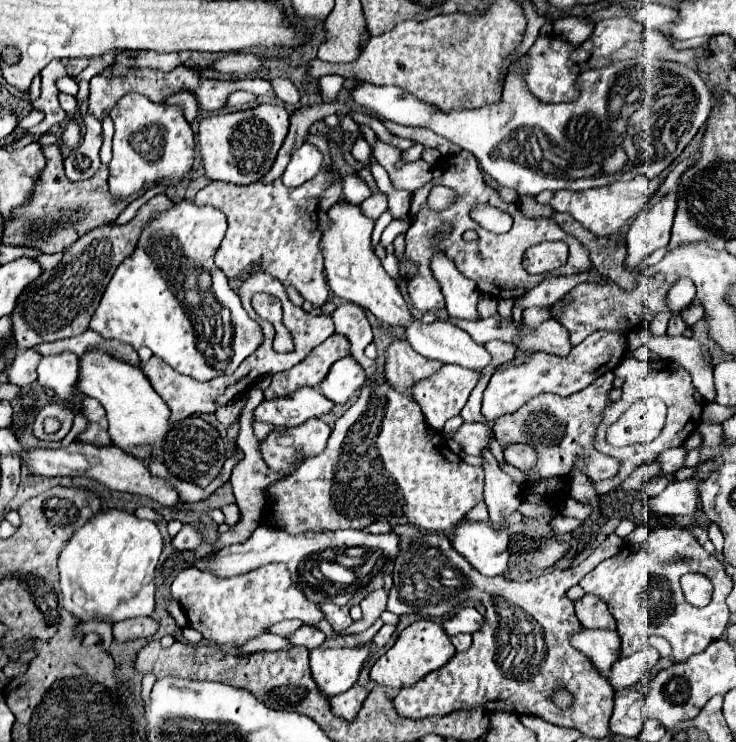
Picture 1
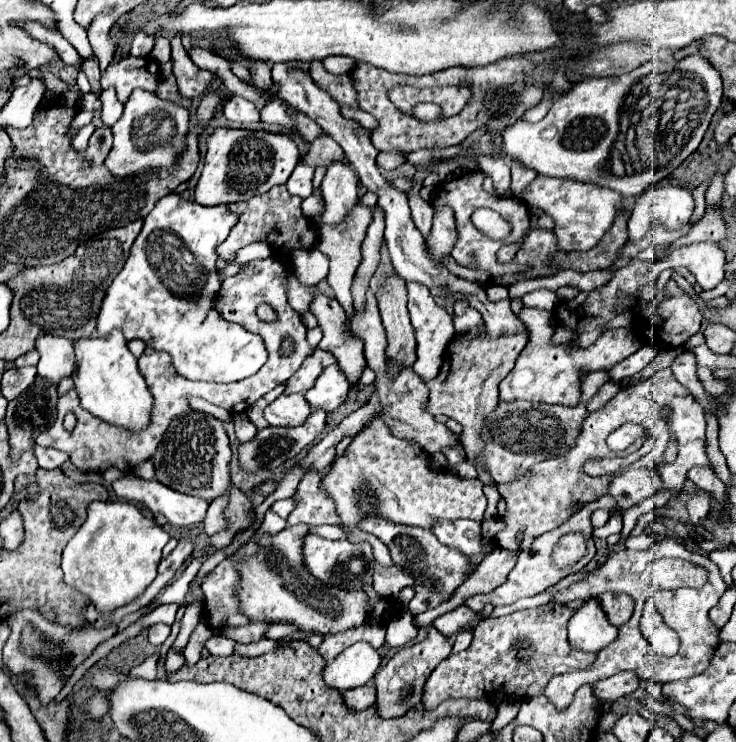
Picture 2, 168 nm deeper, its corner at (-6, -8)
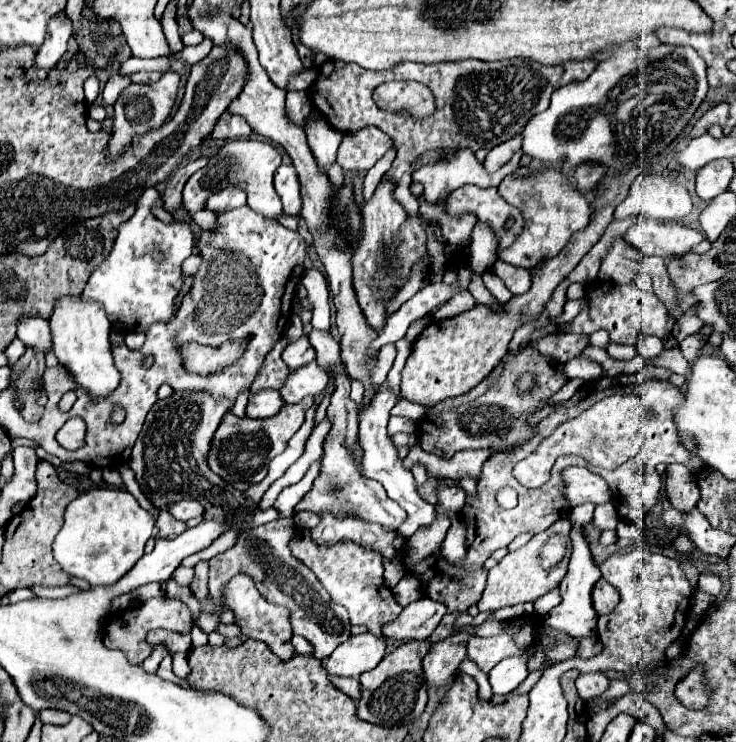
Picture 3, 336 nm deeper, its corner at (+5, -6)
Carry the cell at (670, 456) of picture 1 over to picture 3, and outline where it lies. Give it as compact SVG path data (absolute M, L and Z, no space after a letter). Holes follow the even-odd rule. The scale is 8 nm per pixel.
M569 466L561 472L565 490L563 496L571 508L591 502L591 504L605 504L611 500L611 490L605 486L605 480L587 468L581 466Z

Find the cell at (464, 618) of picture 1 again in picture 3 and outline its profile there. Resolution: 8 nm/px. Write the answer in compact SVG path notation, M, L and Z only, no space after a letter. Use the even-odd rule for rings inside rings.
M423 596L405 606L403 612L395 620L387 622L381 630L385 638L393 640L427 640L445 612L447 610L441 606L441 602L433 602L431 598Z

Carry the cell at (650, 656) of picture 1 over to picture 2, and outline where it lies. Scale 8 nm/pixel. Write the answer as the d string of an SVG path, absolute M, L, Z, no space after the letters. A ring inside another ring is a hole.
M624 670L624 672L618 672L610 678L604 678L604 680L598 680L594 684L594 694L600 698L600 700L618 700L622 696L630 696L632 692L636 692L640 686L640 678L636 672L632 670Z

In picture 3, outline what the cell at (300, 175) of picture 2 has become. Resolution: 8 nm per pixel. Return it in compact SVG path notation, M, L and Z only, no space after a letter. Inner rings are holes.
M279 166L273 178L275 190L283 202L283 212L297 216L301 212L301 196L299 196L299 178L291 166Z

